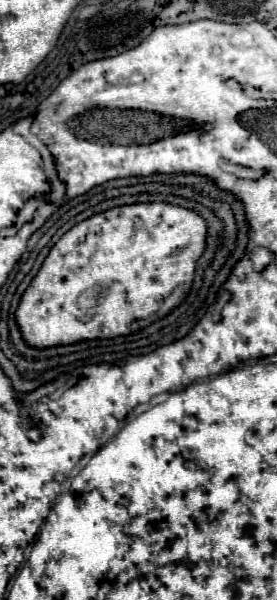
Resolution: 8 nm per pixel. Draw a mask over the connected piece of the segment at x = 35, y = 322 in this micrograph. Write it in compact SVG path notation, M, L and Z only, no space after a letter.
M162 201L120 205L84 219L54 243L38 275L24 291L16 309L16 325L22 339L30 347L46 349L132 333L132 325L136 321L146 321L154 313L154 307L160 307L162 299L176 285L194 281L198 259L206 247L206 233L208 223L200 213Z

